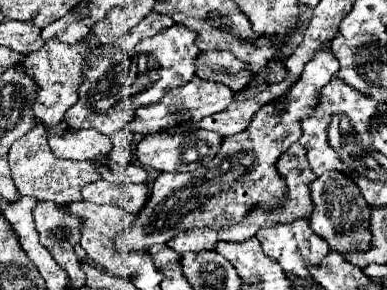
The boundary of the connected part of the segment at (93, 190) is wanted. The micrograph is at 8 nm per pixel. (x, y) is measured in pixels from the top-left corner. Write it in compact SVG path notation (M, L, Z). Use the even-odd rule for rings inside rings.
M103 179L87 183L81 191L85 201L97 205L119 205L131 213L139 213L147 201L147 187L145 185L113 185Z

